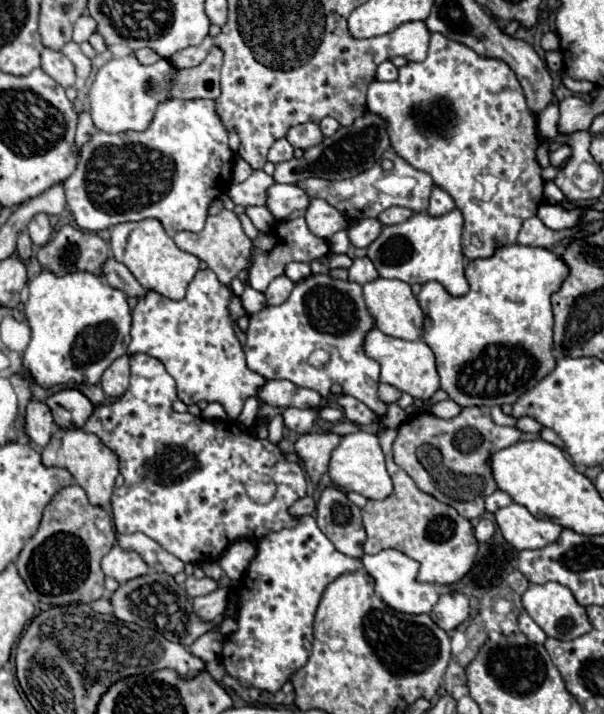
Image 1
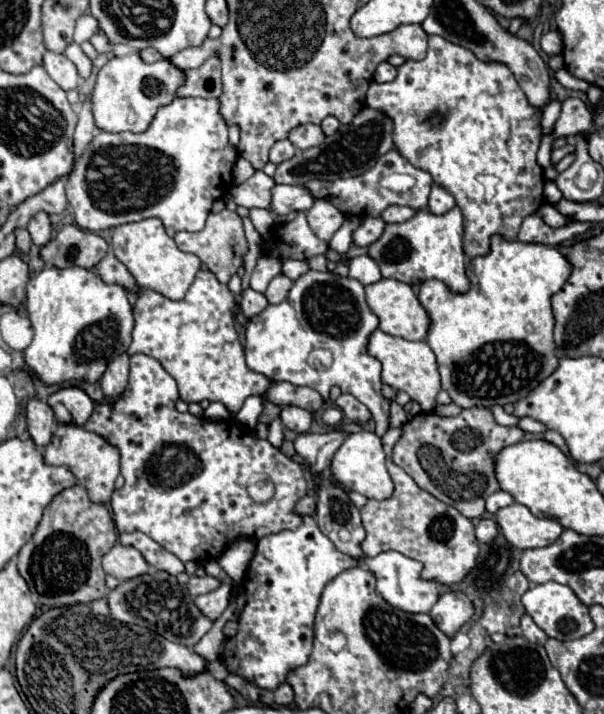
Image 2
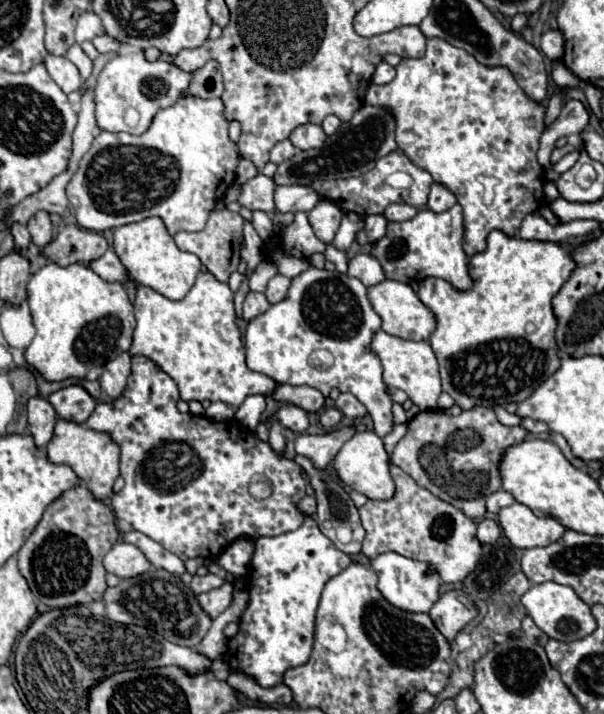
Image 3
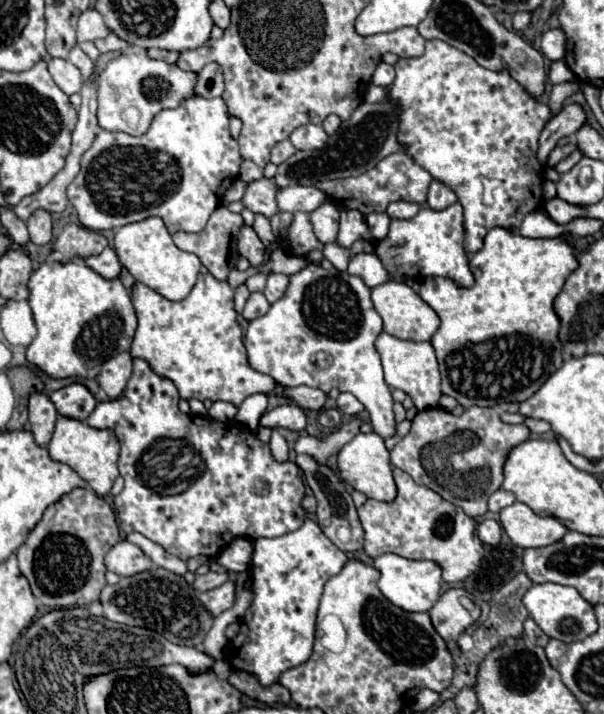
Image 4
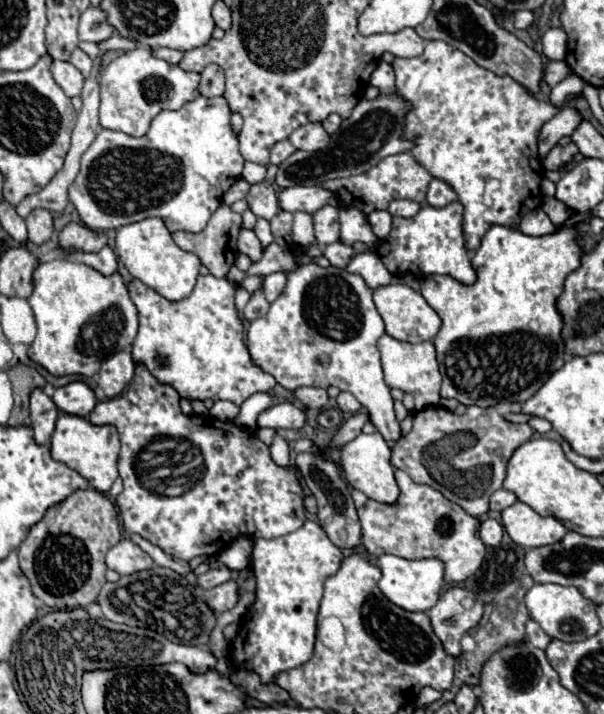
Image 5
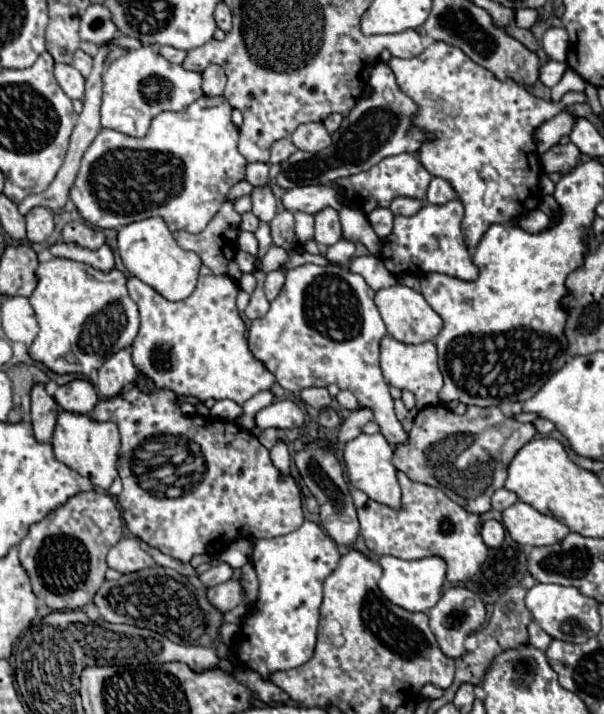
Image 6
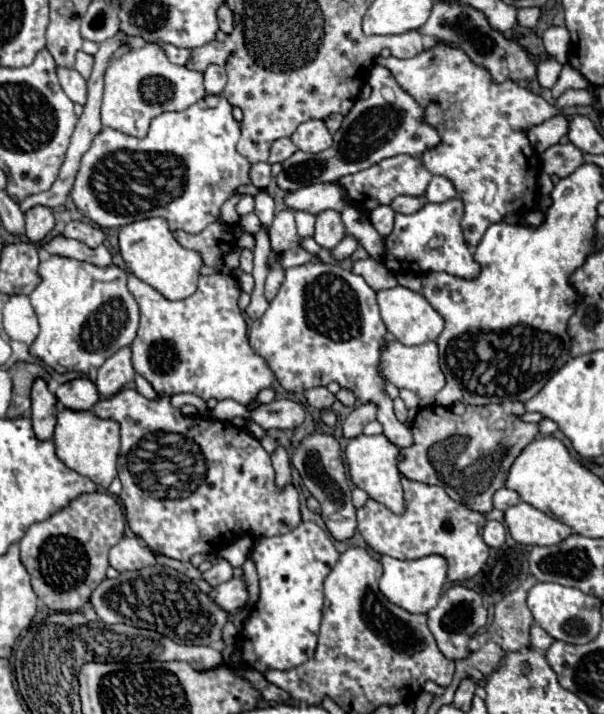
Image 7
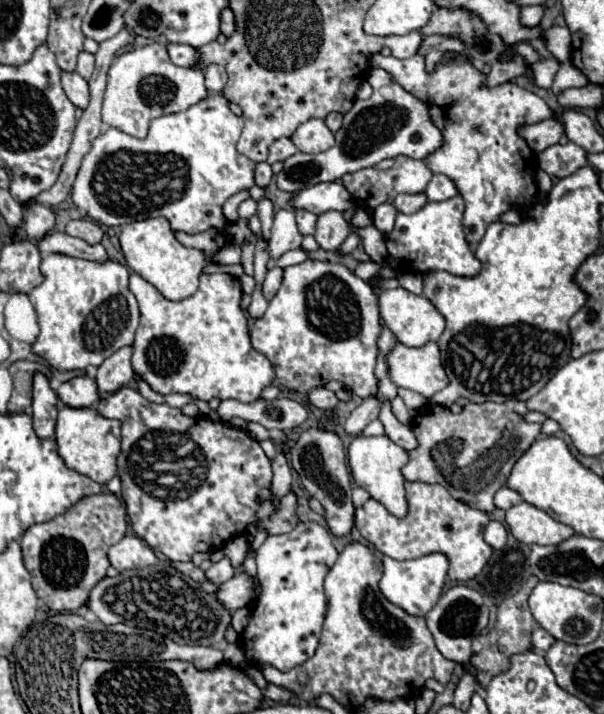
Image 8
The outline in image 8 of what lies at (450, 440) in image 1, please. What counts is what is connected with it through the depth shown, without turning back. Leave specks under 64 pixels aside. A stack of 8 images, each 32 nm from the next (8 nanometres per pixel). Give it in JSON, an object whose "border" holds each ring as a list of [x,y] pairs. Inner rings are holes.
{"border":[[[468,402],[460,414],[454,414],[450,408],[444,408],[438,404],[426,404],[418,410],[412,428],[414,428],[414,434],[418,438],[418,448],[408,452],[410,462],[402,468],[404,478],[410,482],[442,484],[456,500],[490,514],[496,510],[494,500],[492,500],[496,490],[506,486],[508,476],[512,472],[512,466],[536,442],[542,426],[526,422],[514,410],[504,412],[504,404],[496,404],[496,402],[472,404],[472,402]]]}

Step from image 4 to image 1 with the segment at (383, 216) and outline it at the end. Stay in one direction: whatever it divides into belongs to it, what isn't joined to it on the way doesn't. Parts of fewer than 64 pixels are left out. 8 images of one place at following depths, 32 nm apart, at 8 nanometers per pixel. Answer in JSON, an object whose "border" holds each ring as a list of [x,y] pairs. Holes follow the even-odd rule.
{"border":[[[378,218],[360,220],[358,224],[354,224],[350,228],[350,242],[358,248],[366,248],[372,240],[376,240],[376,236],[380,236],[380,228],[384,228],[384,226],[380,224]]]}

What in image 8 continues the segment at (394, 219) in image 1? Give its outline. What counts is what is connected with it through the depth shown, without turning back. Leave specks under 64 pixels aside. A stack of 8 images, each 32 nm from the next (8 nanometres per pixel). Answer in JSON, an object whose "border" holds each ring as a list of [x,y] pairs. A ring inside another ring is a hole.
{"border":[[[418,192],[418,194],[400,194],[400,196],[394,198],[396,210],[404,212],[404,214],[412,214],[412,212],[420,210],[426,202],[428,202],[428,198],[424,196],[424,192]]]}

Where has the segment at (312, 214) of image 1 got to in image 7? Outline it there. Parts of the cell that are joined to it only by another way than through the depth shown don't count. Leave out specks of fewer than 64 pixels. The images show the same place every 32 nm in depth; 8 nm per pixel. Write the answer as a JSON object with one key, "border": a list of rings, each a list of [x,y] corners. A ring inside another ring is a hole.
{"border":[[[324,210],[316,216],[316,234],[314,240],[326,248],[332,250],[334,246],[338,246],[342,242],[342,238],[346,236],[346,228],[342,222],[340,212],[336,210]]]}

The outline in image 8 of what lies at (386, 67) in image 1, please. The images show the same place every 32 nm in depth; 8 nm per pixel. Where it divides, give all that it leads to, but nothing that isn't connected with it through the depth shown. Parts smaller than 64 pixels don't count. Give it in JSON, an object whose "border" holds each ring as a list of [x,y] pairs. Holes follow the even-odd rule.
{"border":[[[380,68],[370,70],[368,82],[374,90],[372,96],[368,100],[356,100],[354,106],[344,114],[344,128],[336,132],[336,144],[330,150],[320,154],[296,152],[288,160],[284,160],[282,172],[276,176],[276,184],[280,190],[296,194],[314,184],[338,180],[348,172],[376,166],[386,158],[408,156],[426,160],[444,144],[442,132],[436,128],[428,112],[428,104],[416,100],[416,96],[406,92],[388,72]]]}

